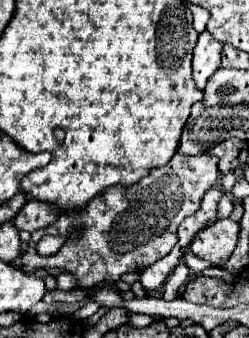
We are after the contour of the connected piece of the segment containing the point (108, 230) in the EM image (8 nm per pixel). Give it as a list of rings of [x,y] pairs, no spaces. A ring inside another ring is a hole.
[[[207,152],[197,156],[175,154],[167,166],[149,172],[149,176],[129,186],[129,190],[121,186],[105,190],[105,198],[89,202],[89,210],[85,210],[81,218],[73,218],[73,222],[69,222],[69,218],[57,218],[51,226],[31,232],[29,248],[23,254],[25,272],[31,274],[37,268],[63,268],[77,278],[79,288],[113,284],[125,272],[141,272],[167,256],[175,246],[179,224],[199,208],[203,194],[217,182],[217,162],[219,160]],[[73,232],[79,232],[77,240],[71,238]],[[47,234],[65,236],[65,244],[59,254],[43,258],[37,254],[35,246]]]

